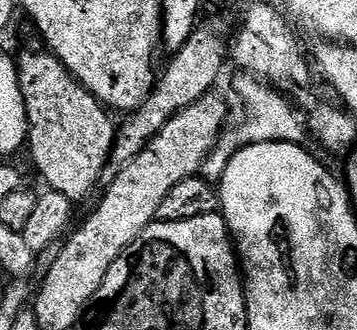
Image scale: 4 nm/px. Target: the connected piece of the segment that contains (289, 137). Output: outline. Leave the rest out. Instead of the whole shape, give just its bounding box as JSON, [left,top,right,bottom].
[205,76,305,175]

